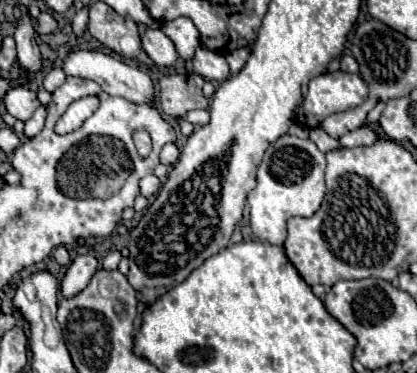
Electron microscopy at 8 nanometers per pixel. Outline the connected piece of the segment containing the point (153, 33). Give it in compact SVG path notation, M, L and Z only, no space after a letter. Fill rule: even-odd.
M148 28L142 36L144 52L158 64L158 66L172 66L176 62L176 50L172 40L164 36L160 28Z

